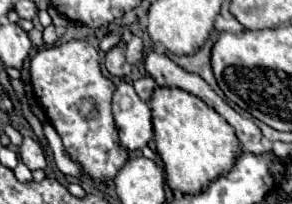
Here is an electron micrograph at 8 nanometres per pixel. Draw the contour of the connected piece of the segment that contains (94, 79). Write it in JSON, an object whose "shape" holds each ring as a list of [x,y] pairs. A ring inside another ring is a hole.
{"shape":[[[69,40],[61,46],[53,46],[47,50],[37,52],[31,60],[31,84],[35,88],[35,96],[43,106],[49,122],[59,132],[63,146],[71,154],[73,160],[79,160],[85,172],[93,180],[113,182],[119,166],[127,162],[127,150],[121,146],[113,112],[111,112],[111,96],[113,96],[113,82],[101,74],[99,52],[85,40]],[[83,98],[93,98],[97,104],[97,112],[91,118],[81,118],[77,104]]]}

